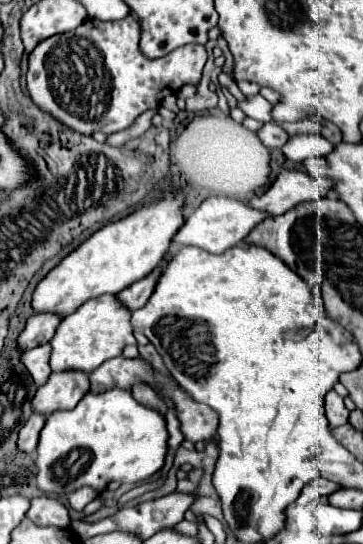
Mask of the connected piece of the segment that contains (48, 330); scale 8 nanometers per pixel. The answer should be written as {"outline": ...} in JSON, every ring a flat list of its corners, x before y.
{"outline":[[31,315,25,323,25,329,17,337,17,349,23,353,37,345,49,343,49,339,55,335,59,321,61,319,57,315]]}

